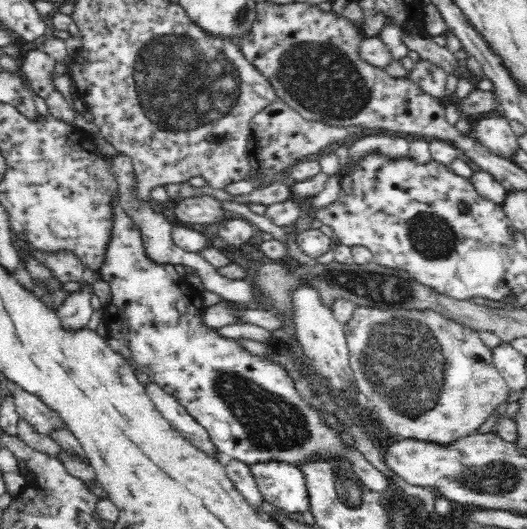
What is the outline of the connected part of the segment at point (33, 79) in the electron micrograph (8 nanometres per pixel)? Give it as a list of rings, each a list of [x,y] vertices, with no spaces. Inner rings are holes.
[[[29,47],[22,64],[21,71],[26,76],[26,80],[32,86],[35,93],[41,97],[48,97],[54,91],[54,71],[56,59],[50,57],[42,47]]]

